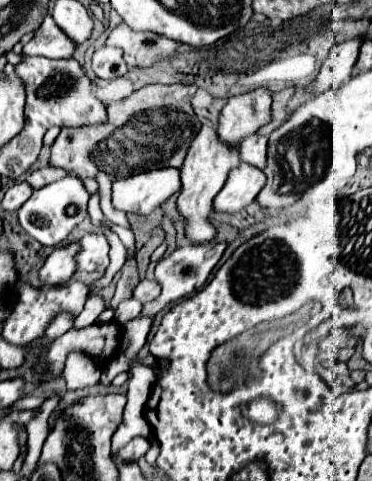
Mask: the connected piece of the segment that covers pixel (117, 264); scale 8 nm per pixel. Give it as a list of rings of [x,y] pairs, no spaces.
[[[101,228],[101,232],[103,232],[103,234],[107,236],[107,240],[111,242],[111,252],[109,252],[110,264],[105,270],[105,275],[89,287],[90,292],[106,287],[112,281],[115,274],[123,268],[125,256],[127,256],[125,246],[119,242],[119,238],[117,238],[111,230]]]

